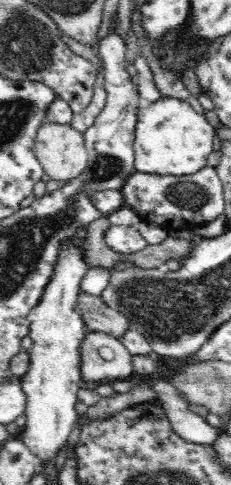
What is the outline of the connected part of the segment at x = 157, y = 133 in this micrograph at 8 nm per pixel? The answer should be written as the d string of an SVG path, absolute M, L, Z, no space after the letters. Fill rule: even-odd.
M163 95L154 102L143 104L138 111L134 139L135 172L154 176L186 176L206 167L208 155L214 149L214 128L204 115L196 113L190 102Z

